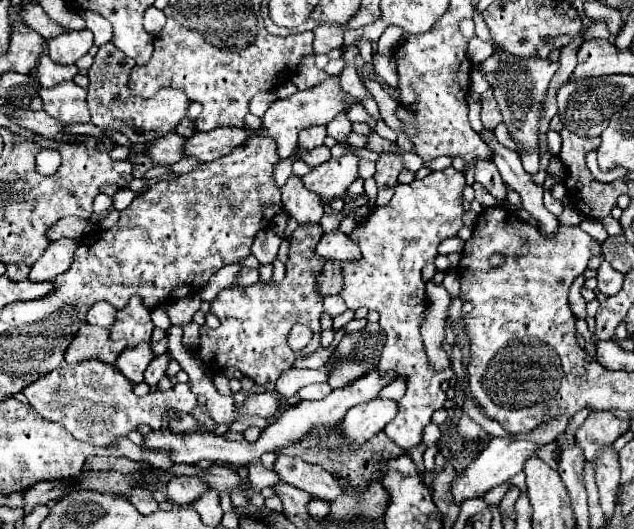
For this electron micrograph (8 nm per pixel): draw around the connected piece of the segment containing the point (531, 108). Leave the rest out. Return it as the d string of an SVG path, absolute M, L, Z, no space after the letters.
M507 52L503 56L491 56L483 62L483 70L487 74L489 84L495 88L495 100L501 108L501 114L505 118L505 124L511 132L511 136L519 142L517 152L521 152L521 162L525 172L537 174L539 170L539 138L537 138L537 120L539 112L545 100L545 90L549 86L549 80L553 78L557 64L551 64L547 60L521 60Z

